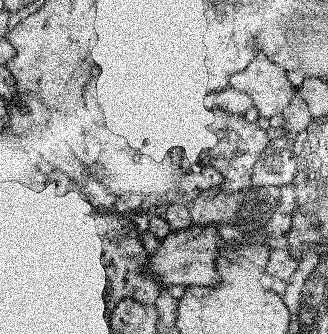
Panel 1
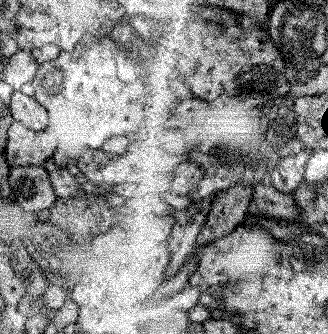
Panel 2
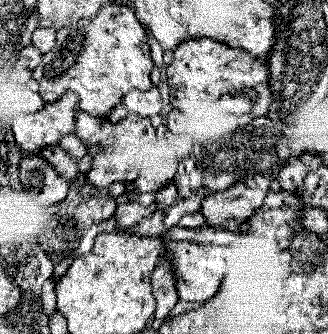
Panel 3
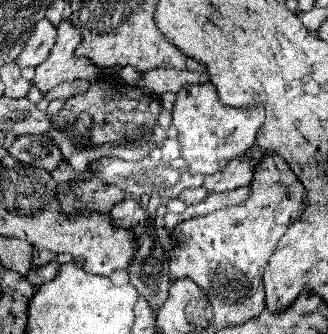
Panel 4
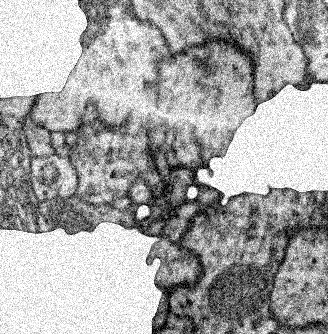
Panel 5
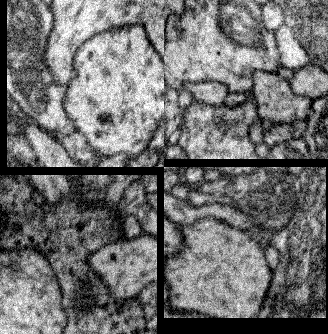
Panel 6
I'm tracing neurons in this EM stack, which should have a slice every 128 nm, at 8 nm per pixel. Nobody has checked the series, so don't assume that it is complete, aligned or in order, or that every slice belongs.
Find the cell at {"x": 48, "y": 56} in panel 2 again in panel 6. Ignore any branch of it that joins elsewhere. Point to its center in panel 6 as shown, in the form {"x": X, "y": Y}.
{"x": 273, "y": 19}

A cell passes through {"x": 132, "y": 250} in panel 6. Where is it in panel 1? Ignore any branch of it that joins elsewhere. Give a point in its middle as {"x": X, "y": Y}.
{"x": 187, "y": 257}

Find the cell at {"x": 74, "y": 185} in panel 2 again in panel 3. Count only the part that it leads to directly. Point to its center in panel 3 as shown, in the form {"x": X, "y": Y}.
{"x": 66, "y": 165}

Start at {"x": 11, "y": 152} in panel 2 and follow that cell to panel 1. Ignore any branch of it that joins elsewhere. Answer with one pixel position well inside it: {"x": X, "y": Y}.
{"x": 266, "y": 85}

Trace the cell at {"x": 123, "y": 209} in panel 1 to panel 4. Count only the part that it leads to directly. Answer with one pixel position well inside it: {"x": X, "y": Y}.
{"x": 191, "y": 196}

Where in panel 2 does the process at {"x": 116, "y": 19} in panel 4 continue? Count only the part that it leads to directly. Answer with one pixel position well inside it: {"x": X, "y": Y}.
{"x": 99, "y": 92}

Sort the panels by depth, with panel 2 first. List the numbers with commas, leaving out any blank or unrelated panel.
2, 3, 6, 5, 1, 4

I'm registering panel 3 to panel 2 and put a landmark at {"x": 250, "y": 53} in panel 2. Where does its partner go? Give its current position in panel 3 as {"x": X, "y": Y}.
{"x": 236, "y": 67}

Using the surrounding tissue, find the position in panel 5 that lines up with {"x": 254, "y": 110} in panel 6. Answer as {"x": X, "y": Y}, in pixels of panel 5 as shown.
{"x": 83, "y": 132}

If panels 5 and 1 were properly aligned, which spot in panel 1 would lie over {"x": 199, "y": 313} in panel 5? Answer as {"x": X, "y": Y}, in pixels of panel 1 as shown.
{"x": 119, "y": 311}

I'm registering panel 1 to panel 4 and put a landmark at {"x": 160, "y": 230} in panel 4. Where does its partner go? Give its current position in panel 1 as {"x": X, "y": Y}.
{"x": 150, "y": 237}

